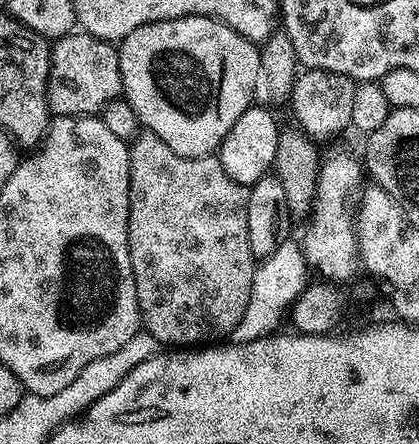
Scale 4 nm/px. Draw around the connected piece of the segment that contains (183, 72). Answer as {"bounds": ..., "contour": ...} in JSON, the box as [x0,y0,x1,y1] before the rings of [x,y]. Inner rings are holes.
{"bounds":[118,16,260,158],"contour":[[[186,16],[182,20],[162,20],[154,24],[142,24],[142,28],[134,28],[134,32],[130,32],[130,36],[126,36],[123,42],[119,43],[118,49],[120,51],[120,75],[124,85],[123,97],[127,98],[129,104],[134,108],[139,125],[145,130],[154,132],[154,136],[158,136],[166,144],[170,144],[170,148],[174,148],[178,156],[207,158],[213,152],[219,151],[222,140],[226,132],[230,132],[234,120],[238,120],[238,116],[242,116],[242,112],[246,112],[246,108],[253,105],[252,89],[254,80],[258,80],[258,60],[260,59],[257,43],[238,36],[234,28],[218,20],[210,20],[206,16]]]}

